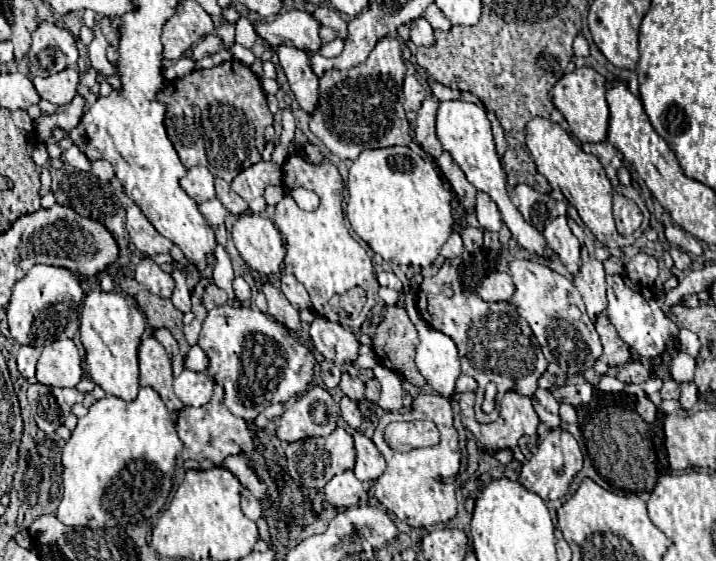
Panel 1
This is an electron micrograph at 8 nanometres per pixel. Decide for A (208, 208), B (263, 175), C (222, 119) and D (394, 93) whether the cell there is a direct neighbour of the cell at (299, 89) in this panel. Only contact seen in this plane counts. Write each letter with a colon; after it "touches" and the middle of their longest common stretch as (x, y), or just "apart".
A: apart
B: apart
C: apart
D: touches (318, 97)

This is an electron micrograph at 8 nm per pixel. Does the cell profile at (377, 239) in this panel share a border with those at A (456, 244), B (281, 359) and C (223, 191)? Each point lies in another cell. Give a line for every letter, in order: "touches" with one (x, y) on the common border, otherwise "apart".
A: touches (445, 243)
B: apart
C: apart

